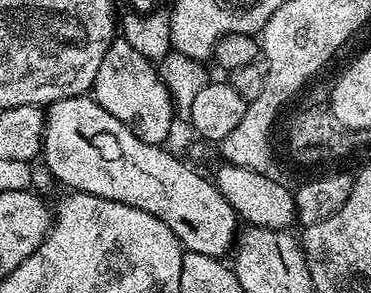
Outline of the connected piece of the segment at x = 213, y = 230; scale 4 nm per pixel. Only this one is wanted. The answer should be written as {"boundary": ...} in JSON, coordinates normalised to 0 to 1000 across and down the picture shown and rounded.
{"boundary":[[[226,321],[199,328],[197,334],[175,334],[159,341],[151,355],[135,358],[124,372],[121,406],[116,413],[116,512],[111,522],[113,556],[137,584],[140,604],[151,618],[159,614],[194,655],[226,655],[229,662],[251,662],[261,676],[294,676],[310,689],[337,689],[342,703],[369,703],[369,717],[391,717],[402,730],[412,730],[412,744],[434,744],[434,758],[445,758],[445,771],[456,771],[456,785],[466,785],[466,799],[482,816],[485,833],[509,860],[531,867],[553,867],[582,881],[601,881],[625,857],[628,836],[639,819],[639,795],[650,778],[650,754],[636,737],[628,703],[617,703],[617,689],[606,689],[606,662],[596,662],[596,648],[585,648],[577,611],[544,601],[526,573],[512,573],[493,546],[480,546],[461,519],[447,519],[447,502],[426,491],[404,491],[402,485],[380,485],[380,471],[369,471],[369,457],[358,457],[358,444],[348,444],[348,430],[337,430],[326,416],[315,416],[315,403],[305,403],[305,389],[294,389],[294,375],[283,375],[243,324]]]}

